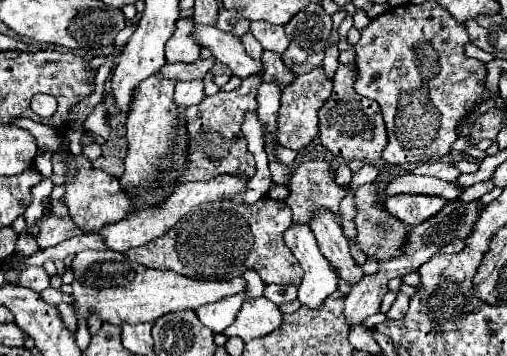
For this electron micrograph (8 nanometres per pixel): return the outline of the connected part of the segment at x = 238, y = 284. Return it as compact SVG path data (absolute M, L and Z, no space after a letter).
M82 251L74 257L74 283L72 283L72 297L76 301L76 317L88 317L90 311L96 311L102 321L120 325L120 323L144 323L144 321L156 321L158 317L172 313L172 311L196 311L200 305L216 303L224 297L236 295L246 289L246 283L242 277L230 279L230 281L196 281L184 275L178 275L174 271L154 271L148 267L142 267L140 263L130 261L126 255L116 251Z

